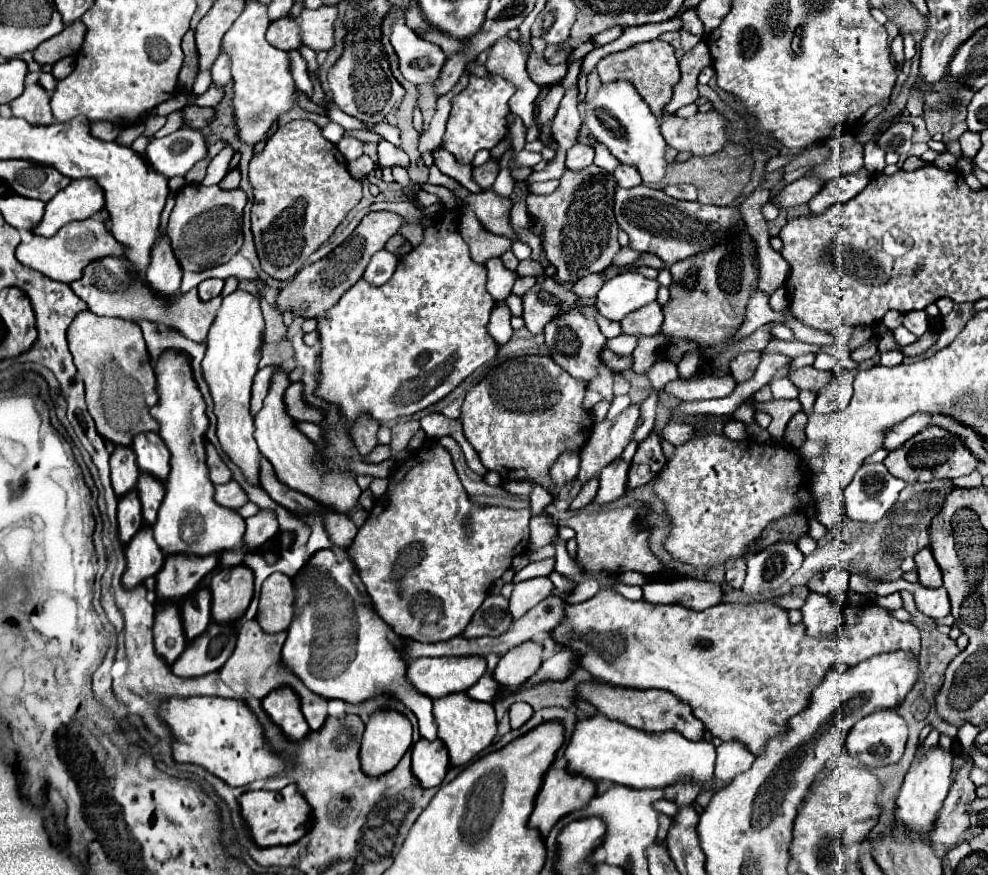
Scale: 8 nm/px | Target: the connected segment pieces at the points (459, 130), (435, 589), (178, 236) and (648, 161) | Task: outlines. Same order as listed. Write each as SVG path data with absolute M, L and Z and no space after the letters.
M490 72L486 78L470 74L470 80L462 92L452 98L452 110L446 122L446 134L442 148L446 148L460 164L472 164L474 154L482 148L492 150L508 134L508 100L516 92L516 86L500 74Z
M434 446L427 453L415 452L406 462L412 465L393 472L386 494L376 500L368 520L346 548L346 554L354 562L376 614L394 630L394 634L436 644L462 634L474 610L478 610L488 596L492 582L512 566L516 554L528 550L530 510L472 504L452 466L448 450Z
M186 184L176 194L176 206L168 220L168 238L182 272L200 272L228 262L242 246L242 210L246 194L238 190L220 190L218 186Z
M630 82L604 84L598 94L586 104L586 124L590 126L590 132L598 138L598 142L602 142L610 150L610 154L614 154L622 164L634 166L640 172L642 184L654 186L666 176L668 144L660 134L660 122L634 90L634 86L630 86Z

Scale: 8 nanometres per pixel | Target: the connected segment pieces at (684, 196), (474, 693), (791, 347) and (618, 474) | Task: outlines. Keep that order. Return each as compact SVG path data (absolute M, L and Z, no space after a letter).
M684 184L684 186L666 186L664 192L666 192L668 196L680 198L680 200L696 200L696 196L698 196L696 186L686 186L686 184Z
M484 674L474 686L466 690L466 696L478 702L490 702L490 698L494 698L494 690L498 690L498 686L494 686L494 680L490 678L490 674Z
M772 338L772 342L768 344L768 348L764 352L778 352L778 354L786 354L790 358L796 358L796 356L802 356L802 354L818 354L820 352L820 346L810 346L810 344L804 344L804 342L798 342L798 340L792 340L792 342L784 342L784 340L778 340L778 338Z
M614 460L612 466L606 466L600 474L600 488L594 498L594 504L610 504L618 500L626 492L626 474L628 474L628 462Z

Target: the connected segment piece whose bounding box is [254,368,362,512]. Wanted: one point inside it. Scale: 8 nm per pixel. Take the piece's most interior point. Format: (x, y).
(297, 464)

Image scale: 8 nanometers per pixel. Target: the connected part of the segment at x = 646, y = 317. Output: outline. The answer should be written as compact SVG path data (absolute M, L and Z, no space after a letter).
M650 302L626 318L622 318L622 332L634 336L654 336L662 326L662 308L658 302Z

